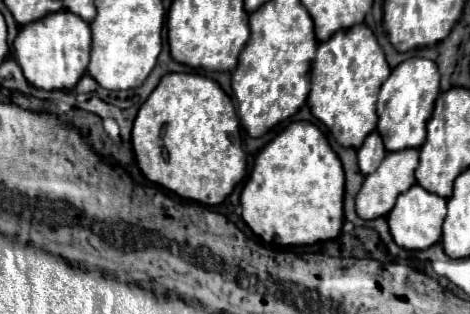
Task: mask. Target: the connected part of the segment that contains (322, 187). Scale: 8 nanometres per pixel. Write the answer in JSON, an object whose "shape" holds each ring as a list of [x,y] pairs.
{"shape":[[[293,121],[257,155],[253,171],[241,191],[243,221],[263,241],[277,245],[311,245],[317,241],[335,239],[341,234],[344,223],[344,191],[343,167],[323,131],[311,121]]]}

